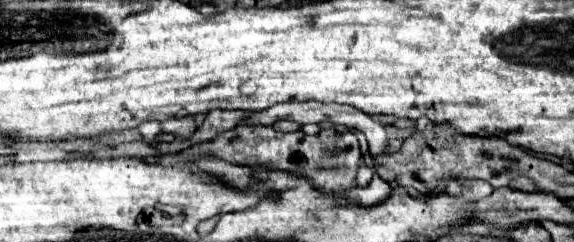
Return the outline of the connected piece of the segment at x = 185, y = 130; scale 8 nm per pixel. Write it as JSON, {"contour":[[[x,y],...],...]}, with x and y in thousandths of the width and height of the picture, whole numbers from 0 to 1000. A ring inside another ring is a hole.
{"contour":[[[303,488],[303,496],[289,496],[279,512],[286,545],[296,545],[310,570],[331,570],[341,545],[341,504],[338,488]]]}

